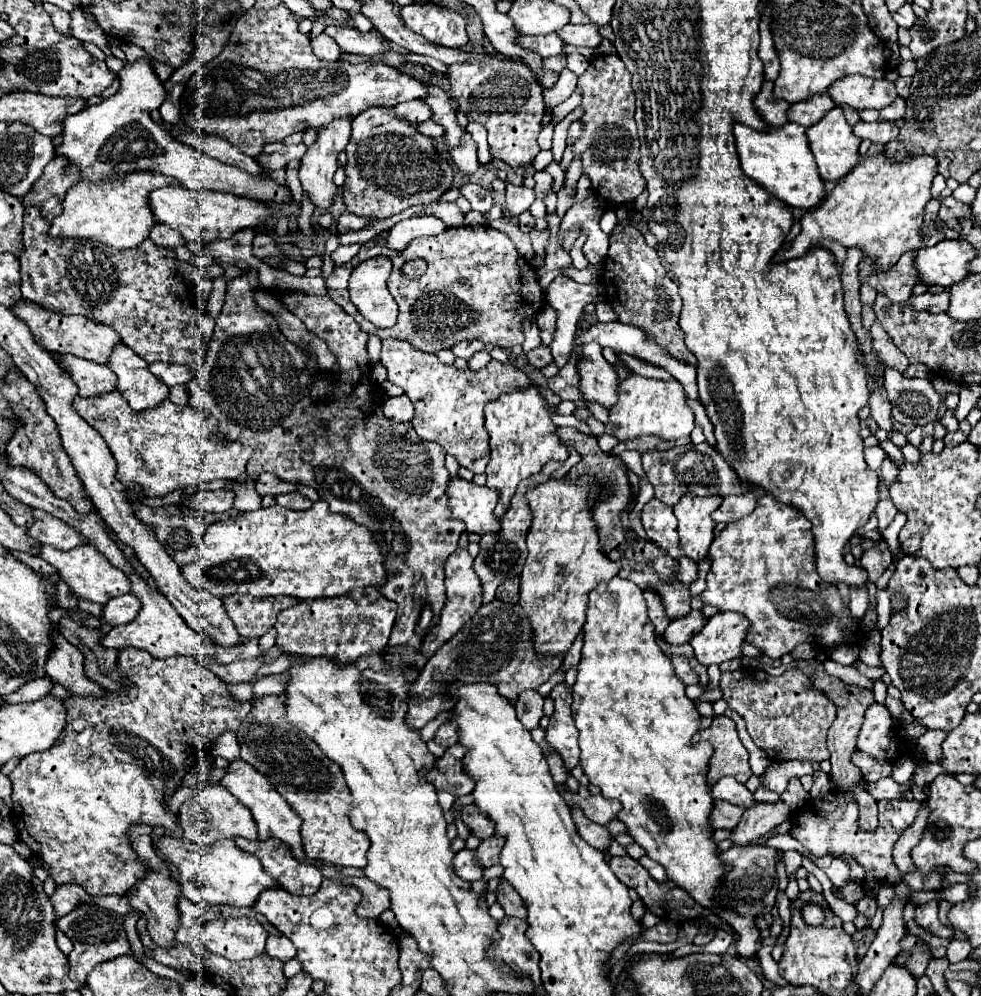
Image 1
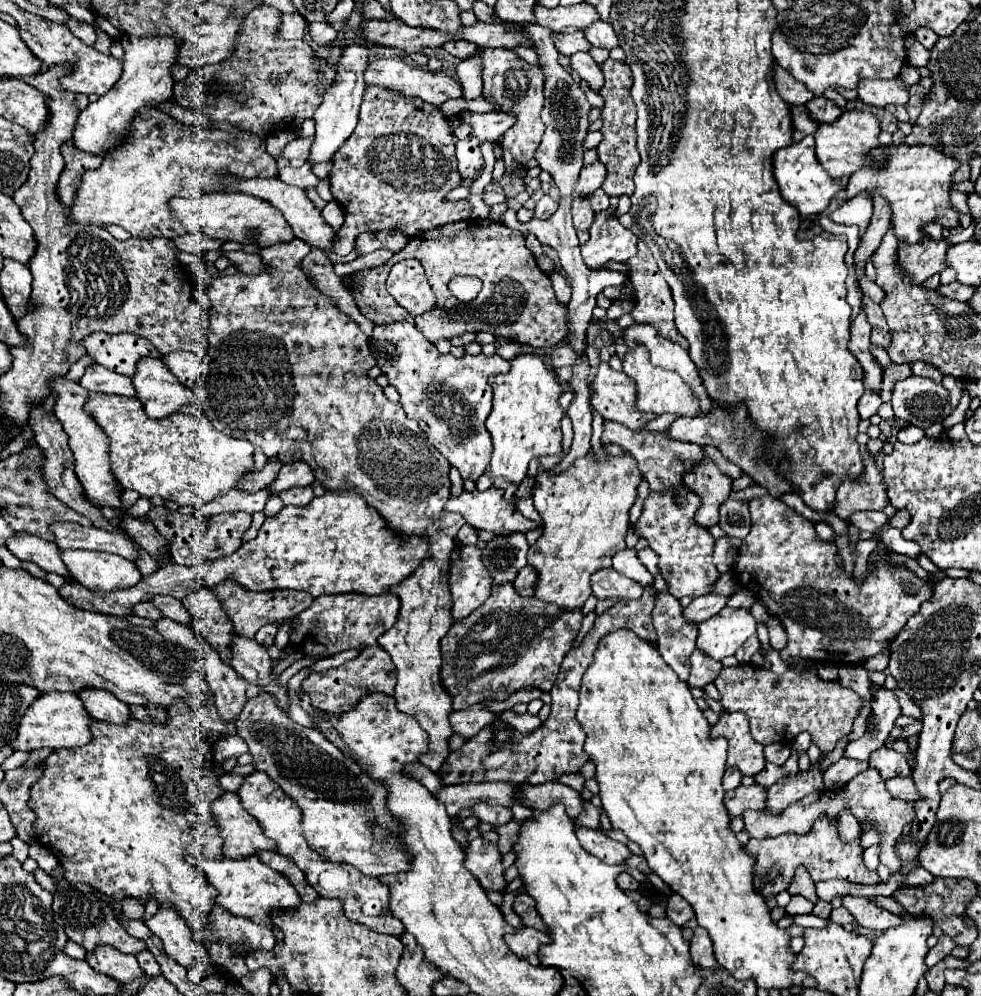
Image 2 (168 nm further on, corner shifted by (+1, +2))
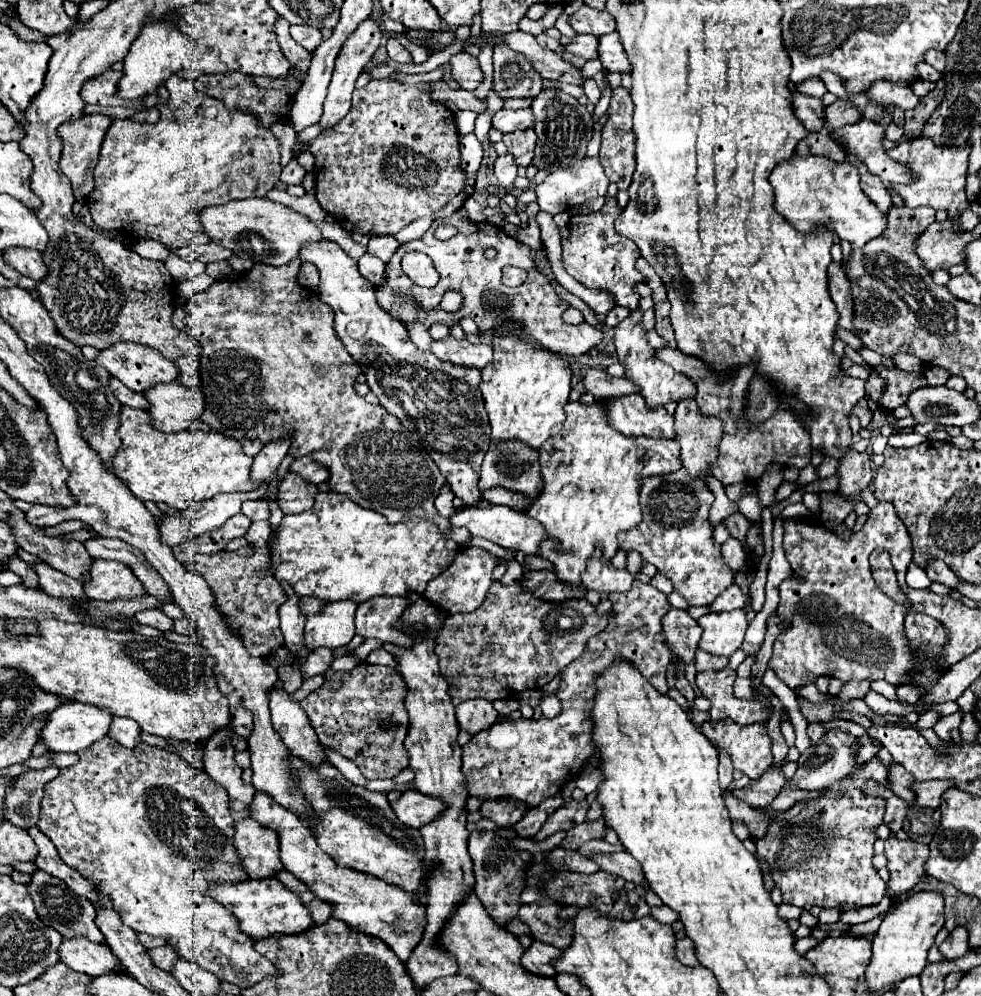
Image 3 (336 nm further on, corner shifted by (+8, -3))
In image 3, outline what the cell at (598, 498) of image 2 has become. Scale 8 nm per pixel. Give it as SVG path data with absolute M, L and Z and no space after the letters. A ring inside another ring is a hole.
M577 400L577 402L569 402L569 404L565 406L565 414L567 414L567 420L565 420L565 424L563 424L563 442L565 442L565 446L563 446L563 448L551 448L551 450L549 450L547 444L545 444L545 450L547 450L549 454L545 454L543 490L541 490L541 494L537 496L537 500L533 502L533 506L529 508L527 514L529 514L531 518L539 520L539 522L545 526L547 534L559 538L561 544L563 544L563 552L561 552L561 550L559 550L561 544L553 542L553 540L543 540L543 544L541 544L541 558L547 558L547 560L551 560L551 562L555 564L555 574L559 576L561 582L567 582L567 584L579 584L579 582L581 582L581 572L585 570L587 560L589 560L591 554L595 552L595 544L601 542L601 544L603 544L603 560L607 560L607 558L611 560L611 558L615 556L615 552L617 552L617 532L619 532L619 530L629 530L629 528L633 528L633 526L637 526L637 524L641 522L639 484L641 484L641 470L643 470L643 450L639 450L639 446L637 446L637 442L635 442L633 436L623 436L621 432L617 432L615 428L611 428L611 426L607 424L607 416L605 416L605 400L595 400L593 404L583 404L583 402L579 402L579 400Z

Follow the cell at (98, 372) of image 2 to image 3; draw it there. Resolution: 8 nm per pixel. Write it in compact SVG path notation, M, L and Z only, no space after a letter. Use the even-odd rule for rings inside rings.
M111 378L111 384L109 384L111 392L115 394L115 398L125 404L125 406L131 406L131 408L141 408L141 410L149 410L149 402L143 394L137 394L137 392L131 392L127 390L117 378Z

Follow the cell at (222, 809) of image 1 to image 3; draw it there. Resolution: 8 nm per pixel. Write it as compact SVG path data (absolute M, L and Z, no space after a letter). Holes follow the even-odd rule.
M253 818L235 826L235 848L251 878L269 878L283 870L279 860L279 838L271 828L263 828Z

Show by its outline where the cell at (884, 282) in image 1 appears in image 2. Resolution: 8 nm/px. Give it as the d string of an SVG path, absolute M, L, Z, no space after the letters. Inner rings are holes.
M924 237L918 245L906 245L904 241L898 245L898 259L896 265L910 277L914 283L924 283L928 277L944 271L944 255L950 245L942 241L934 241Z

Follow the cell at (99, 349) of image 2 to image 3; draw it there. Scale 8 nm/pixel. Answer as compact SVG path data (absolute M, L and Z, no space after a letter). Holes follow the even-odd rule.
M117 342L117 344L113 344L109 350L103 350L99 354L97 364L107 368L111 376L119 378L133 392L147 392L149 388L153 388L161 382L173 382L179 376L179 368L175 366L175 362L167 360L157 350L151 350L151 348L135 344L135 342Z

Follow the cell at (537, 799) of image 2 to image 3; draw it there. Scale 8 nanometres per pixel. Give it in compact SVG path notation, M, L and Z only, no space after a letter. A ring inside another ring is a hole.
M409 790L401 794L397 802L391 802L391 808L395 810L395 816L403 824L411 828L419 828L443 812L443 802L439 802L439 798L423 796L417 790Z

